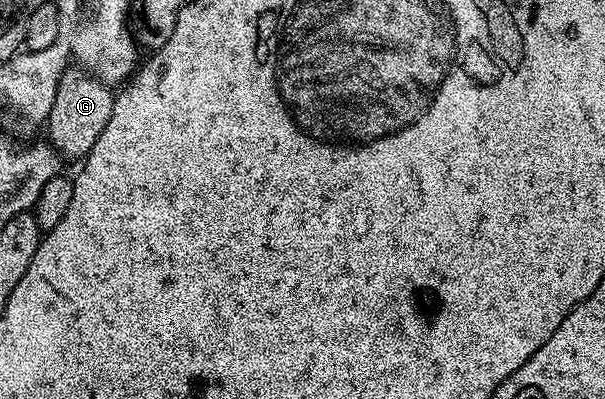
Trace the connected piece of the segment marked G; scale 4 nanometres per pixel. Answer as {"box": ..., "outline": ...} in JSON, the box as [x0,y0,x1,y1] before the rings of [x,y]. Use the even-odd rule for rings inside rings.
{"box":[46,66,114,161],"outline":[[[69,66],[62,74],[58,82],[58,94],[54,94],[54,106],[50,110],[46,121],[48,128],[47,143],[60,153],[65,161],[83,161],[84,157],[90,154],[94,142],[98,142],[98,134],[106,130],[106,122],[110,122],[110,110],[114,110],[114,92],[109,85],[97,80],[91,72],[79,66]]]}

